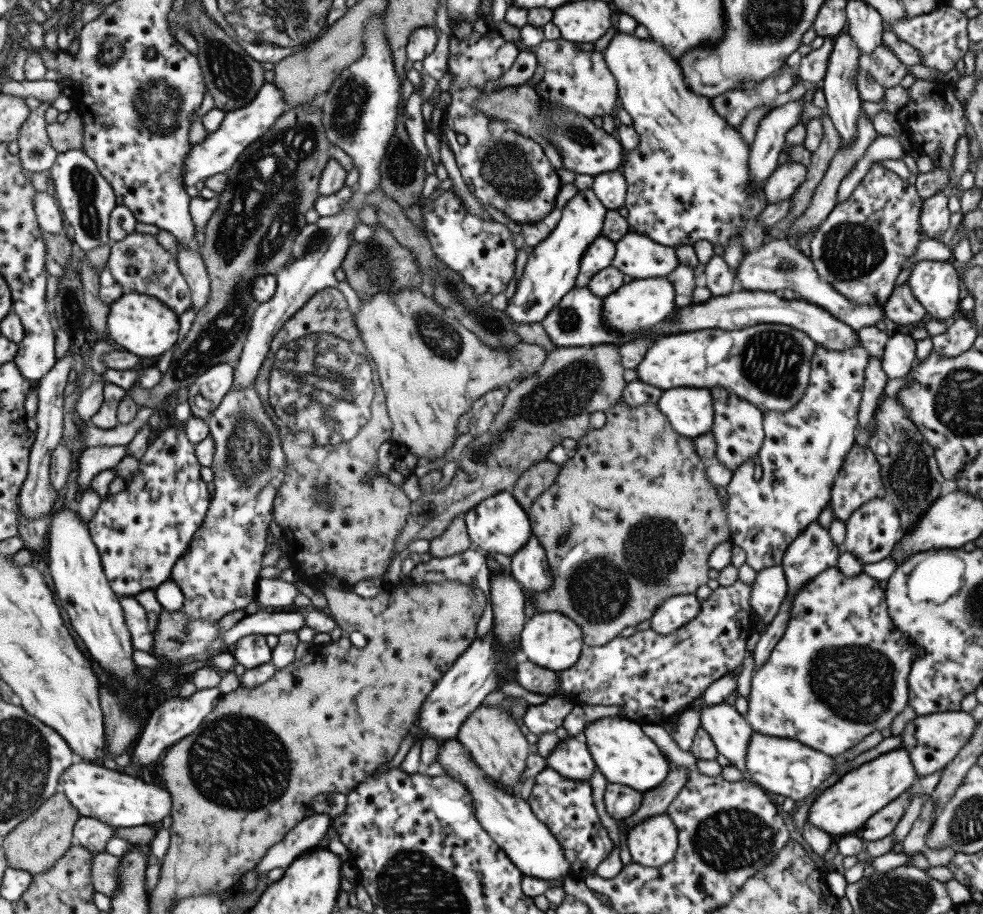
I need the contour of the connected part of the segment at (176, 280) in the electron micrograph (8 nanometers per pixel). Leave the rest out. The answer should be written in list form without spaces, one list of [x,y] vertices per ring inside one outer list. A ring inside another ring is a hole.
[[[134,231],[122,240],[110,243],[110,249],[107,266],[114,280],[123,286],[126,294],[149,294],[169,306],[178,316],[193,306],[191,292],[178,268],[176,255],[160,246],[156,236]]]

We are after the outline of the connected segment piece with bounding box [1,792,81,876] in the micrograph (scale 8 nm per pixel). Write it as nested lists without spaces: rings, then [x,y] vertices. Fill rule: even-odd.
[[[54,793],[34,814],[23,820],[4,837],[1,846],[9,867],[24,870],[32,876],[46,873],[73,845],[73,828],[80,817],[78,809],[64,793]]]

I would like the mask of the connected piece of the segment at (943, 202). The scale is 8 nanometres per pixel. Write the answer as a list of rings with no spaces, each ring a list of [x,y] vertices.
[[[938,192],[921,204],[920,228],[924,238],[938,238],[948,230],[950,224],[950,210],[948,209],[949,192]]]

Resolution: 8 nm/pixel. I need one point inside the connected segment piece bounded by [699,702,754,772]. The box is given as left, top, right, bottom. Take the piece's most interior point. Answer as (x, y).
(730, 731)

